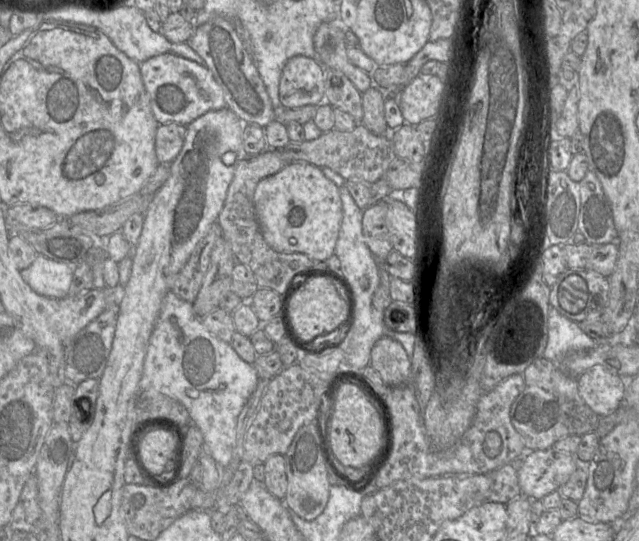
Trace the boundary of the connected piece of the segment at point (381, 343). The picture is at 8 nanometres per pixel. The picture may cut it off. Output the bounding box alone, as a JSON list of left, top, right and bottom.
[370,337,411,387]

